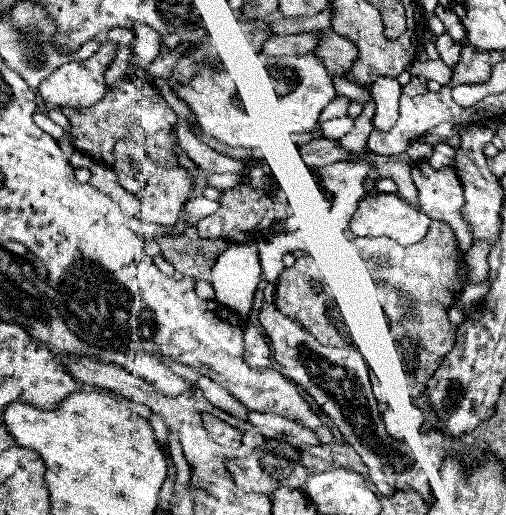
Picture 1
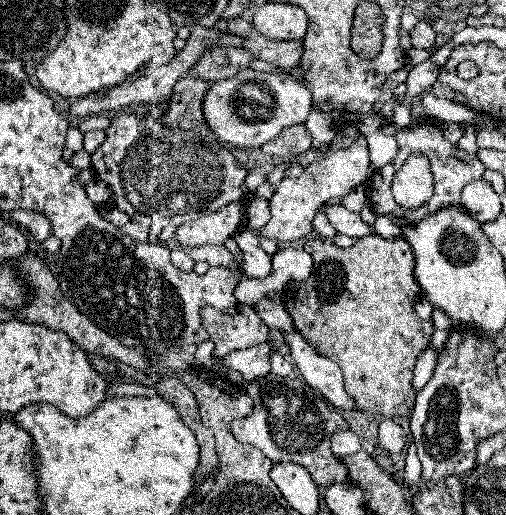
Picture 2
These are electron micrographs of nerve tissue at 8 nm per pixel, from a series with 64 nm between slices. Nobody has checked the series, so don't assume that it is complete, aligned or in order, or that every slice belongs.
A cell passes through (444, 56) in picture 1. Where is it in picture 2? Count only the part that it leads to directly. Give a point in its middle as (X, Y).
(422, 37)

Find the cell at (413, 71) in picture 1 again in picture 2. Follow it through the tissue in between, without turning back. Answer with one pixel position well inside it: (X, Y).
(423, 76)

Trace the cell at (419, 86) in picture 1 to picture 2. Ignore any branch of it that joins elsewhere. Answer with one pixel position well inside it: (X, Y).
(402, 117)

